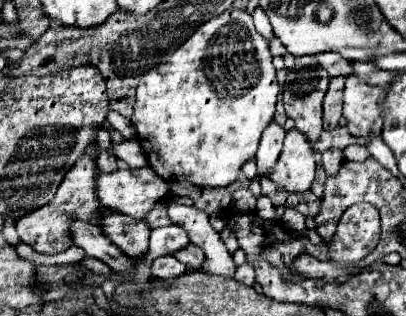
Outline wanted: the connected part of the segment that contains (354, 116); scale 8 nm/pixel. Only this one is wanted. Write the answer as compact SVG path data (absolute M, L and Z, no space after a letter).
M350 76L346 80L344 88L344 116L348 118L348 130L352 136L380 136L382 134L382 96L386 96L386 88L370 86L364 80L358 80L356 76Z

